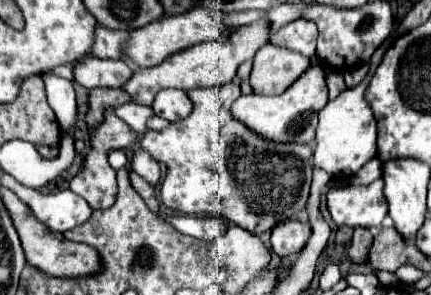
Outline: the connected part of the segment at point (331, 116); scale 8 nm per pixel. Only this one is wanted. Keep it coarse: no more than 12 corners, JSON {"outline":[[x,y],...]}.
{"outline":[[397,37],[374,52],[354,89],[326,103],[314,165],[354,175],[376,155],[376,121],[364,93]]}

